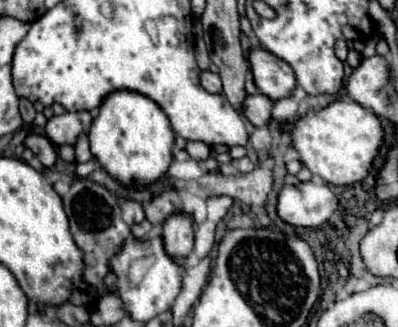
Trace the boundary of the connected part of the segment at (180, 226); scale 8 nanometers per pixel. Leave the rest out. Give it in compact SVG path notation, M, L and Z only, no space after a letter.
M187 213L171 215L163 223L163 247L175 261L185 261L193 251L193 221Z

